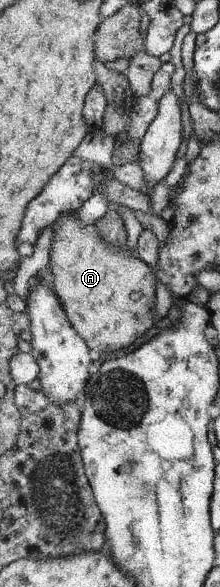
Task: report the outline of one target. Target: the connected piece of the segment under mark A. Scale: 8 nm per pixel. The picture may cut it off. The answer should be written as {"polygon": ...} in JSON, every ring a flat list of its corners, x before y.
{"polygon":[[77,212,61,216,53,224,55,238,49,253,49,266,54,276,54,294,67,313,67,319,75,327,75,331,86,341,88,348,98,350,100,354,108,354,128,348,140,336,154,326,154,282,153,270,137,254,132,259,132,253,126,248,120,252,118,248,109,248,98,235,95,224,84,228,77,220]]}

